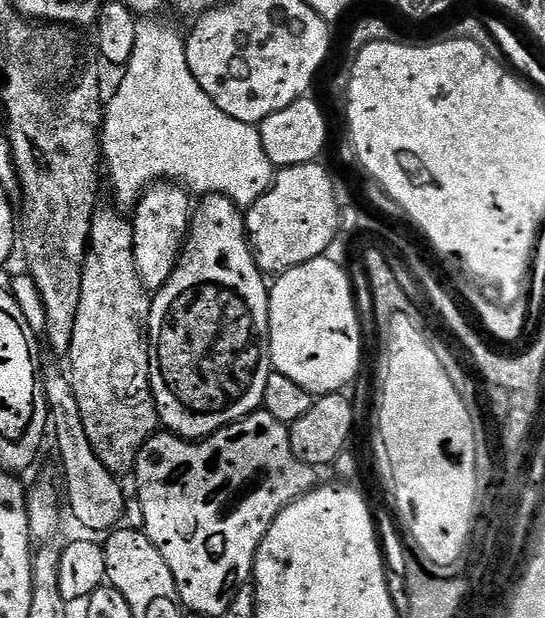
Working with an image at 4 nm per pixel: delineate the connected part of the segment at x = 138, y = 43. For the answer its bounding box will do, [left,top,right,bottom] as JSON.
[100,17,274,209]

